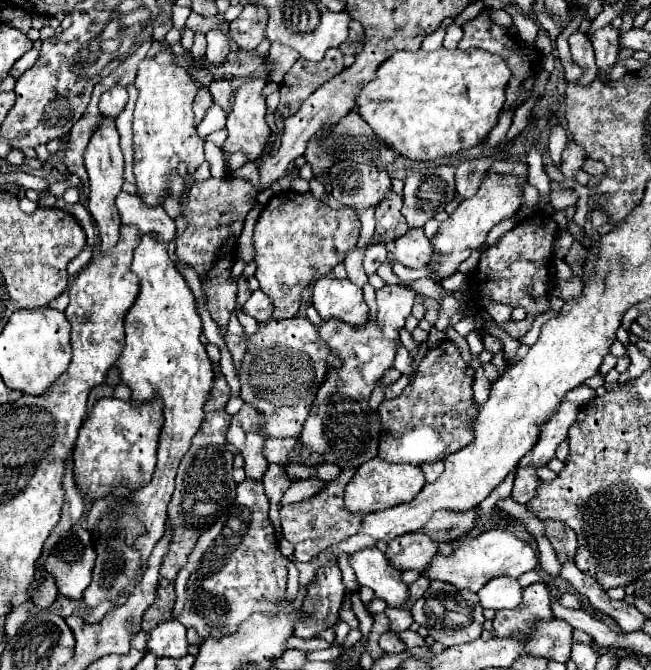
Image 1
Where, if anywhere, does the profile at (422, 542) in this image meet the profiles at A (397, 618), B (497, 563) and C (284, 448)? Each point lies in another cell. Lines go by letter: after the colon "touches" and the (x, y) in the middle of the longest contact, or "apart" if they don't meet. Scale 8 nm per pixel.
A: apart
B: touches (430, 561)
C: apart

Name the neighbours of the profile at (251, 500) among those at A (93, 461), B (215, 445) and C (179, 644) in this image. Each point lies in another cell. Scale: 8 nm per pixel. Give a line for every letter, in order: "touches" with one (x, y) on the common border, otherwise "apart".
A: apart
B: touches (193, 548)
C: touches (180, 622)

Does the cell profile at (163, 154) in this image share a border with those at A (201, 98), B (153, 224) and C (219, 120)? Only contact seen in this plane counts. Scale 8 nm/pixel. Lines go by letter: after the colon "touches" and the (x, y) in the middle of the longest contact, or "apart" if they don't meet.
A: touches (192, 107)
B: touches (145, 202)
C: touches (198, 134)

